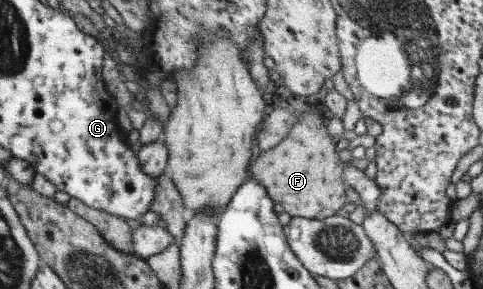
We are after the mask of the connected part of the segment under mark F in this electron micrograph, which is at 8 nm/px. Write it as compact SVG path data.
M313 108L310 113L301 110L298 123L291 127L286 139L270 151L259 152L249 171L251 178L262 179L261 184L273 200L292 218L326 219L336 215L349 201L348 187L344 185L344 163L338 157L322 115Z

